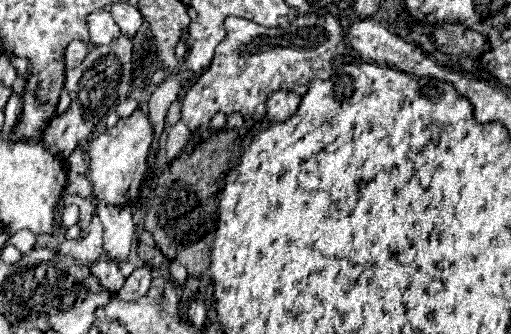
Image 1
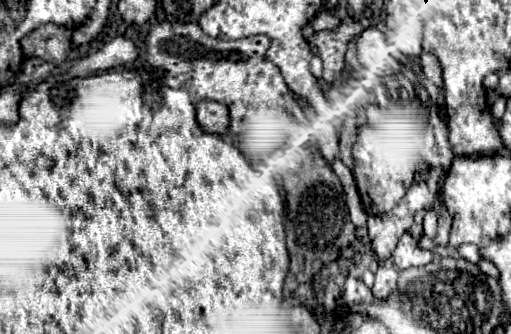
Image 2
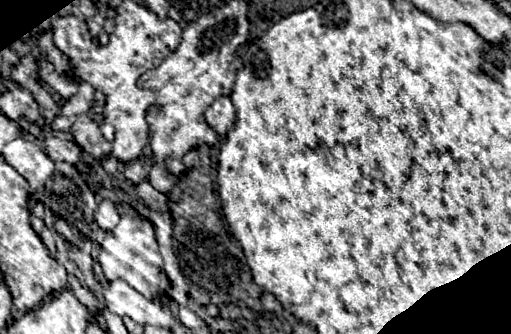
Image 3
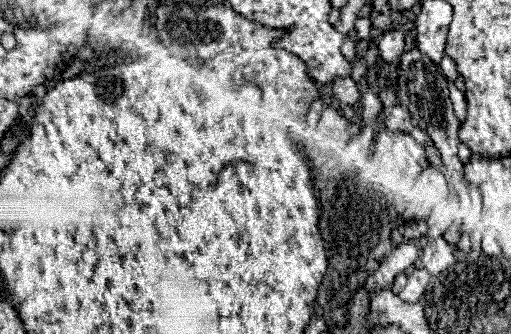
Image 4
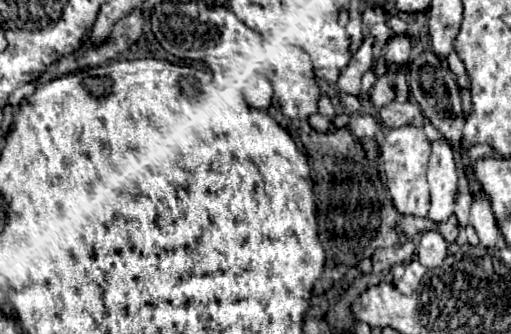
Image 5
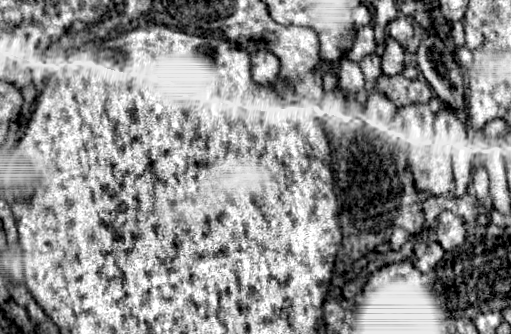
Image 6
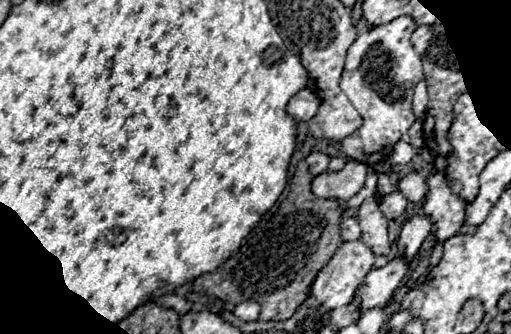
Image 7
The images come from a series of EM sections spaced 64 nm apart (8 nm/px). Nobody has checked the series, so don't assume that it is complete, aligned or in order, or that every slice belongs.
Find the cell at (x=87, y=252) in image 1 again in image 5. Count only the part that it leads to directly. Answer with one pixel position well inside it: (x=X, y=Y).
(x=432, y=251)

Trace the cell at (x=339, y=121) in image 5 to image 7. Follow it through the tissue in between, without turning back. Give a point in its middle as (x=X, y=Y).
(x=350, y=229)

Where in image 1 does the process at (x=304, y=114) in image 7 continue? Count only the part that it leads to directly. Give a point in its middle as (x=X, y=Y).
(x=281, y=104)

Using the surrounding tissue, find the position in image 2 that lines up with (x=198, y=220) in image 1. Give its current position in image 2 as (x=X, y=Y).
(x=302, y=225)

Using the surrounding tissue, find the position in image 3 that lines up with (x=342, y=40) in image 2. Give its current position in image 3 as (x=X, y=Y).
(x=73, y=126)

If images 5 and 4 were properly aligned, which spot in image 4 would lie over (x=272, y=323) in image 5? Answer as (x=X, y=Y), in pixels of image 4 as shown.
(x=274, y=330)

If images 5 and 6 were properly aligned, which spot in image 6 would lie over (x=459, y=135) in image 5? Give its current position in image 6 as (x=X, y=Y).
(x=466, y=112)

